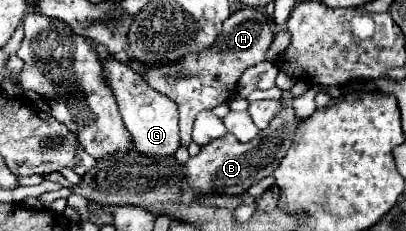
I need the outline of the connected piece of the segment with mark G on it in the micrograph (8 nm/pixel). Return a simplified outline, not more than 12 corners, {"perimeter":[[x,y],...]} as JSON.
{"perimeter":[[102,59],[104,79],[134,149],[180,147],[176,103],[136,71]]}

